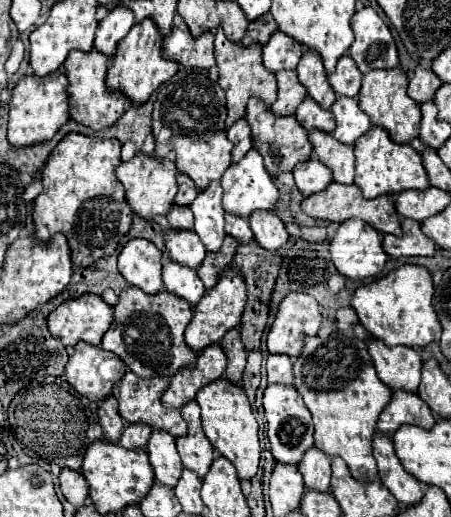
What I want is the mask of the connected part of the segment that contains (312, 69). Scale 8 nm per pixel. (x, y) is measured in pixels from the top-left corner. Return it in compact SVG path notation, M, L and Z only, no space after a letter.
M304 51L296 67L296 73L298 73L300 83L308 89L308 95L316 99L324 109L330 109L336 95L328 83L328 73L322 67L320 55L316 55L316 51Z

